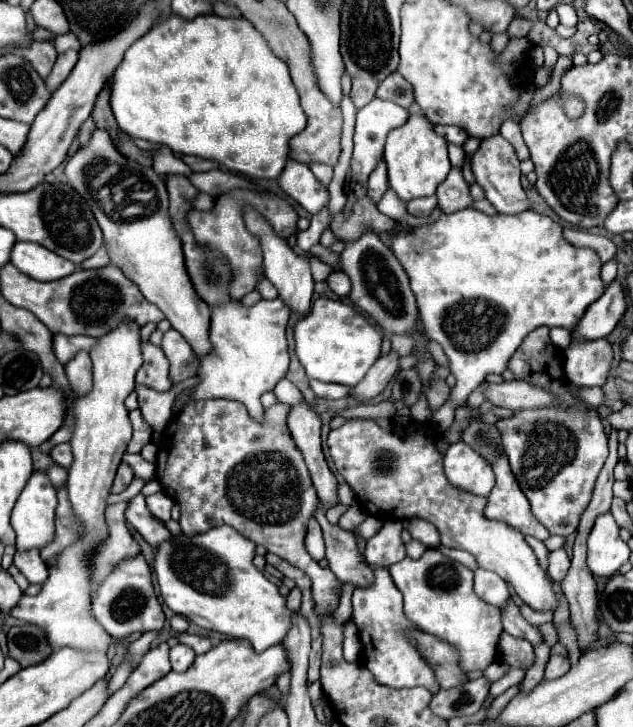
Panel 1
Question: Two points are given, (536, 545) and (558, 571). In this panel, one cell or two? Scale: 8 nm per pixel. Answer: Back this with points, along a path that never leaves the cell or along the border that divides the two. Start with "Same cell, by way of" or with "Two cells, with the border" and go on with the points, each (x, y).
Two cells, with the border (547, 571), (547, 565), (549, 565), (549, 561), (547, 561), (547, 559), (549, 559), (549, 551)

